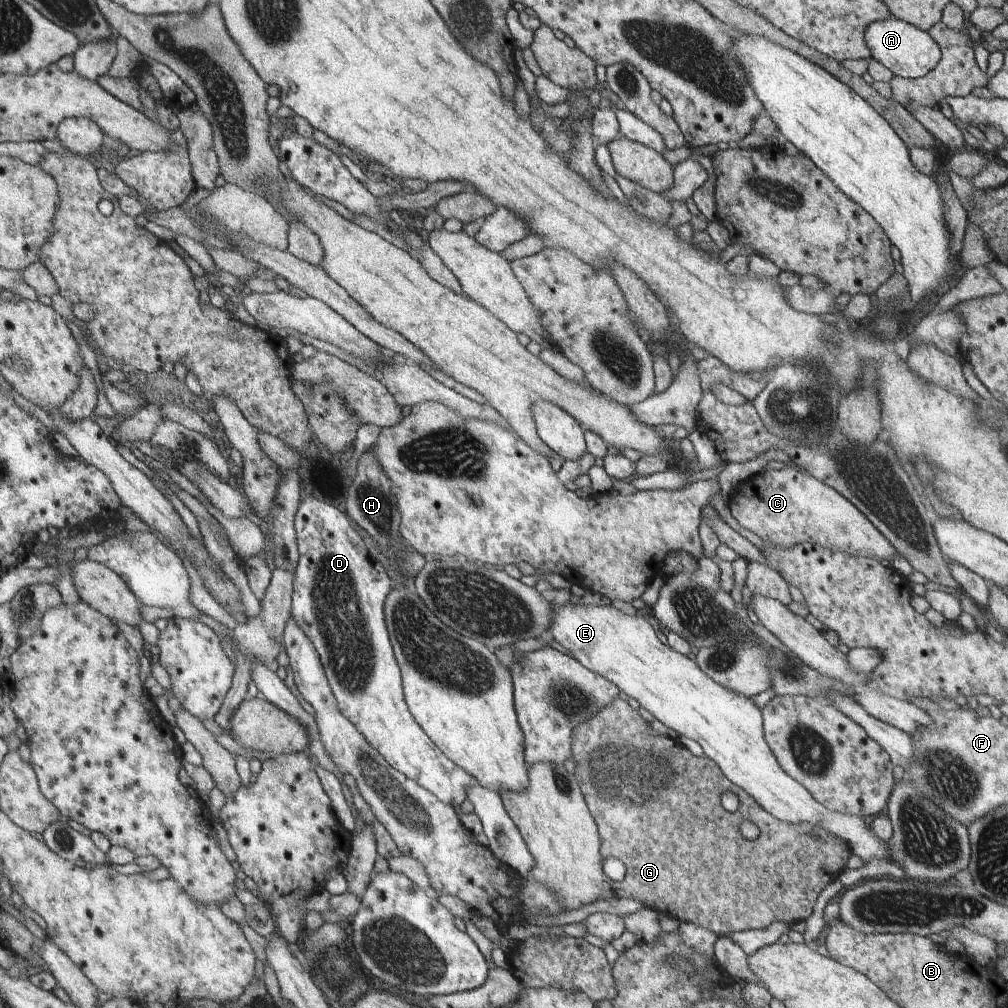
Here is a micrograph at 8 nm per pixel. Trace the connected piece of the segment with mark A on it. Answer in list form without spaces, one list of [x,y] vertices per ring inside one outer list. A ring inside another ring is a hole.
[[[894,15],[871,22],[863,35],[871,57],[884,64],[894,75],[905,79],[926,76],[941,59],[941,50],[928,31],[923,31]]]

